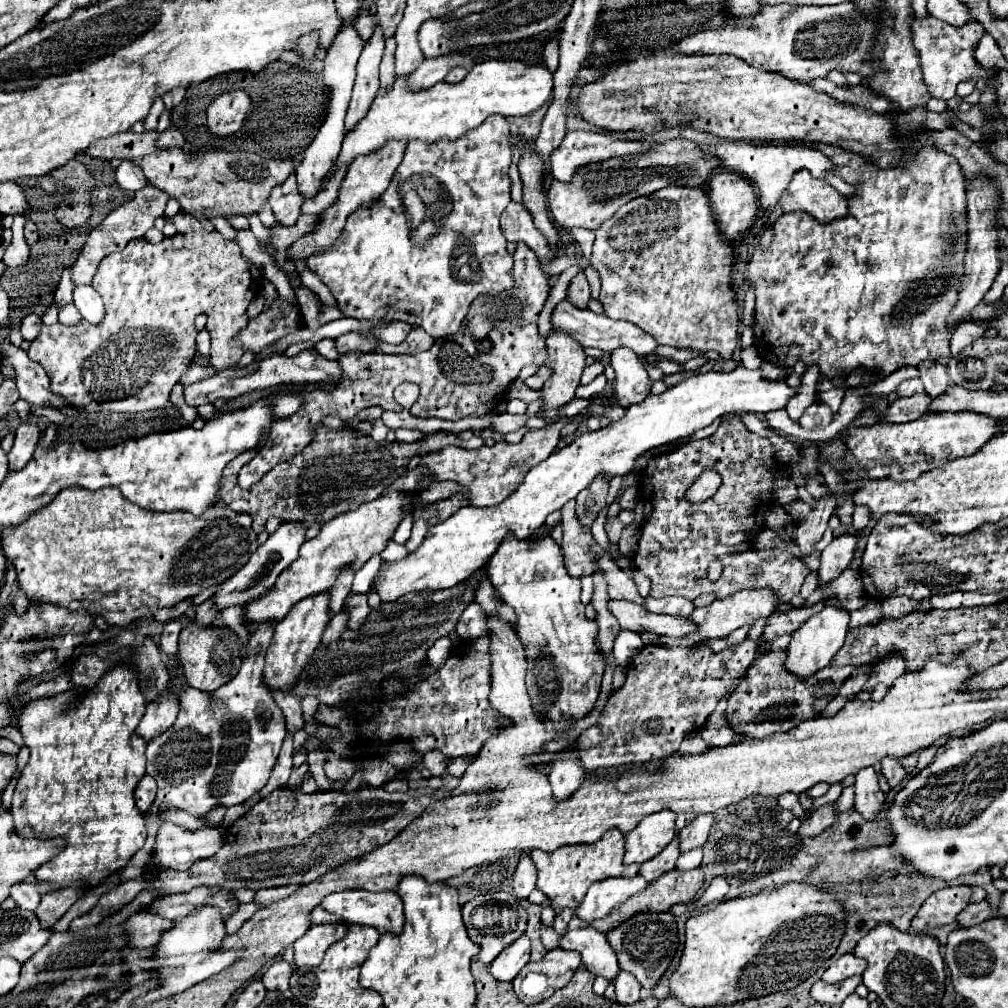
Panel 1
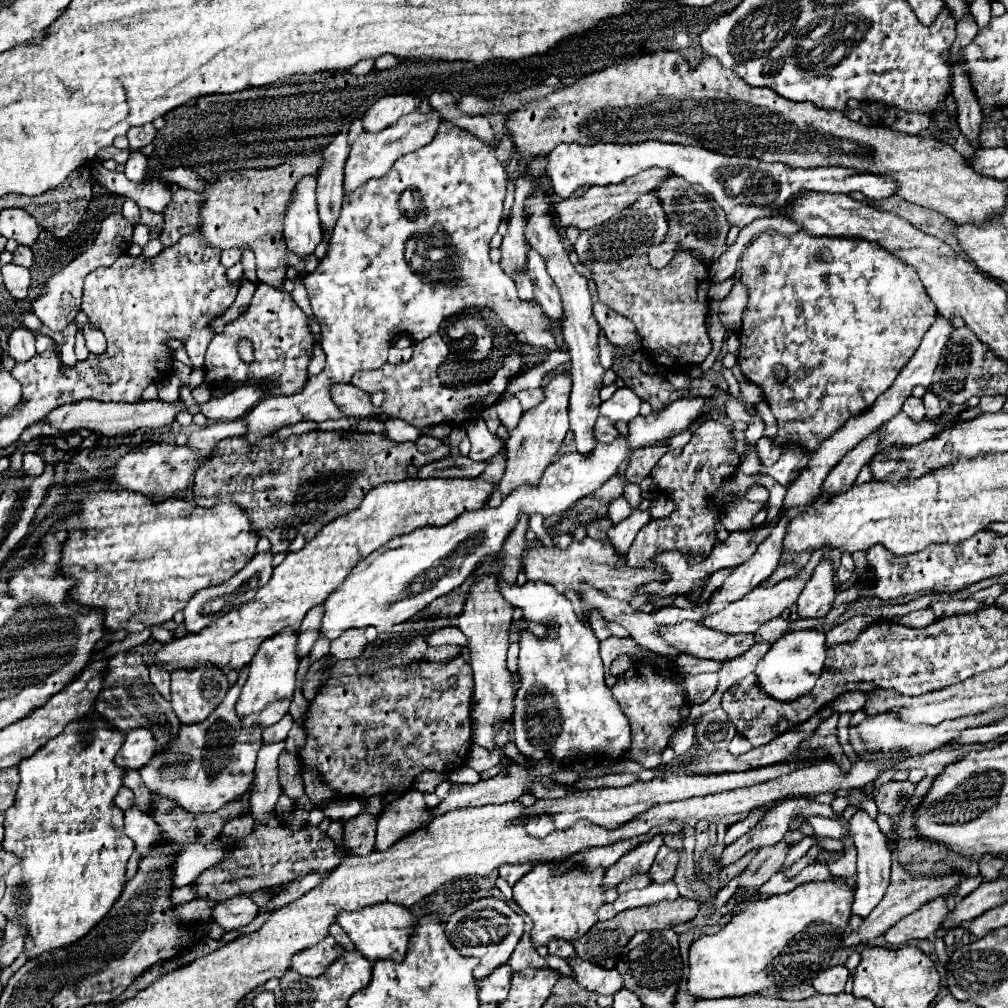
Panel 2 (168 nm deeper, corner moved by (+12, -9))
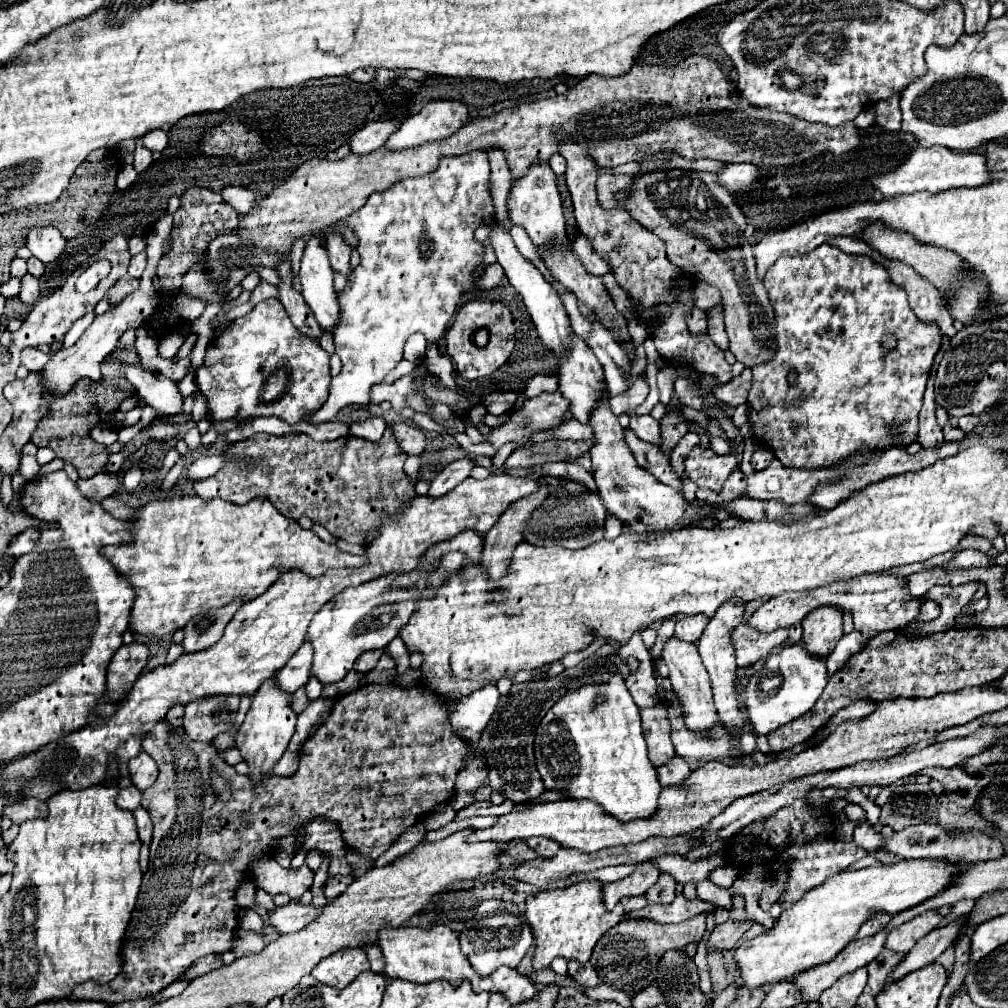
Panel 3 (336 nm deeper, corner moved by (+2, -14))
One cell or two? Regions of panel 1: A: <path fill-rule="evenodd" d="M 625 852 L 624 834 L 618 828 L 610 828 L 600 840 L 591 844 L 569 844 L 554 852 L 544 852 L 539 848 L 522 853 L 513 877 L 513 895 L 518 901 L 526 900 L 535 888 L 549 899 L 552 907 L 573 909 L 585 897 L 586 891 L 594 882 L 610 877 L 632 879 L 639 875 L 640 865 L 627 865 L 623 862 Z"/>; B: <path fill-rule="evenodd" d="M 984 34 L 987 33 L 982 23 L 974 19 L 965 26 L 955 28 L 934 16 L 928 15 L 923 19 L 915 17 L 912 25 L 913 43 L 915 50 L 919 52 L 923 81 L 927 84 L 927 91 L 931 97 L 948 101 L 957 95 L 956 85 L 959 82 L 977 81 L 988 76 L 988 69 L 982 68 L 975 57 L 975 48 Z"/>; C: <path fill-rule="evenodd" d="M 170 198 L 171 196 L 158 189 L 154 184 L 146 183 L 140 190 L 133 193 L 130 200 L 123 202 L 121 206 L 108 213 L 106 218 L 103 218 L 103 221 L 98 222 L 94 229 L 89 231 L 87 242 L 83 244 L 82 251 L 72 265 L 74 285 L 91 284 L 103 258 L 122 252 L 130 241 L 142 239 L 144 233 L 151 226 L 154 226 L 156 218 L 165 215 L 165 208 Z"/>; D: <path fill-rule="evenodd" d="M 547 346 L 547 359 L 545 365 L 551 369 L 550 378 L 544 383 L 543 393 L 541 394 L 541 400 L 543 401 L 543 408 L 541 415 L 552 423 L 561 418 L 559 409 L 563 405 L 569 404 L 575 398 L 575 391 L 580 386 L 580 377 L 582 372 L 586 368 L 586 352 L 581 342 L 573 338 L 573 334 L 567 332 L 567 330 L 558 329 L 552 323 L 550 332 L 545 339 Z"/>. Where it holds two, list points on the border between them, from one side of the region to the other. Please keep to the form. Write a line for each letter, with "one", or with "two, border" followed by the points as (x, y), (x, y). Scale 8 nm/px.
A: two, border (528, 852), (530, 861), (536, 871), (535, 885), (537, 887)
B: one
C: one
D: one

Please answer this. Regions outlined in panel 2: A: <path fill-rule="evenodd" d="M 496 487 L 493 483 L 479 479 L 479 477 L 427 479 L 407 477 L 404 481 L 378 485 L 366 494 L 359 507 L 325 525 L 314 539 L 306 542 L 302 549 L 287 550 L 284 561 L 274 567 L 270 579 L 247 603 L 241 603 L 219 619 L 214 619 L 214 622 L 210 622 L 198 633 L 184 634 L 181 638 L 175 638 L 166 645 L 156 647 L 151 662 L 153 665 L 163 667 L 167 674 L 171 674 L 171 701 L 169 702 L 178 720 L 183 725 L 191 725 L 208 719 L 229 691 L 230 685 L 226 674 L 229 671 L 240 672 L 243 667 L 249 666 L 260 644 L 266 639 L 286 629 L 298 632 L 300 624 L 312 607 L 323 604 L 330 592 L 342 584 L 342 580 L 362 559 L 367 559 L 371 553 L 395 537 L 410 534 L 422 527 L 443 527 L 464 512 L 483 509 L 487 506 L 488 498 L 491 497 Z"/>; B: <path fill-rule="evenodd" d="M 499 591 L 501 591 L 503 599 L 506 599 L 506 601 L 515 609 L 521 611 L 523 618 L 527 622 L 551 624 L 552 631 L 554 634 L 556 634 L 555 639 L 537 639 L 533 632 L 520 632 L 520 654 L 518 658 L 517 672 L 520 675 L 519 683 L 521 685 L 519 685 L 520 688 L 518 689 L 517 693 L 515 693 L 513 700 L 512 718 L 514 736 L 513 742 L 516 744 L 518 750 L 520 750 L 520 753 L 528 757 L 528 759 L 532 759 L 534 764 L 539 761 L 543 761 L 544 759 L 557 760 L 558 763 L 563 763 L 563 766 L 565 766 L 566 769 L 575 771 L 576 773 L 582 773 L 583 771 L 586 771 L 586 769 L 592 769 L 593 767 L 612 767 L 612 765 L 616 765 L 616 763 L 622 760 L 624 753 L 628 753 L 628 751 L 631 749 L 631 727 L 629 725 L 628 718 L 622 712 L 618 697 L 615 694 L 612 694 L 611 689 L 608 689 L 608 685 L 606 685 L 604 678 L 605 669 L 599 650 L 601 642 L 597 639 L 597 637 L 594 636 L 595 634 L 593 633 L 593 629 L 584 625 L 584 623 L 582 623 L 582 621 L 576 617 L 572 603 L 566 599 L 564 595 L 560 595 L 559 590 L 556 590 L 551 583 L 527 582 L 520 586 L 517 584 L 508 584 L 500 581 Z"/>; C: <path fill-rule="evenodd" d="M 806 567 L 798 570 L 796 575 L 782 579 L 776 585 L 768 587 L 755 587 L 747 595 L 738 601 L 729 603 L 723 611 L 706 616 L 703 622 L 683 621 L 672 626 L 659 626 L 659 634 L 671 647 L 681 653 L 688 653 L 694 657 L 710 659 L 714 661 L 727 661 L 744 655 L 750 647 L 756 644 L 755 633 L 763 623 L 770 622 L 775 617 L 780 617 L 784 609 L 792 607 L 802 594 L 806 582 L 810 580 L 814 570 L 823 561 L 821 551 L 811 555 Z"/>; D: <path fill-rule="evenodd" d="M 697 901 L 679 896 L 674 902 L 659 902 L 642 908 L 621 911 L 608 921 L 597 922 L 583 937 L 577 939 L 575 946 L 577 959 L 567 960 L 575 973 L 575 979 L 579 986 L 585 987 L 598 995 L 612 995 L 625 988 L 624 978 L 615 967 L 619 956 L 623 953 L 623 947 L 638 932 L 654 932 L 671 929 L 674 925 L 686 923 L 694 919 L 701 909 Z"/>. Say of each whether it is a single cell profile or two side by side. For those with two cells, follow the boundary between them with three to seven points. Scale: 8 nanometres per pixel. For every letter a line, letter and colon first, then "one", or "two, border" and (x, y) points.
A: two, border (171, 674), (178, 669), (194, 670), (206, 663), (215, 666), (225, 674)
B: one
C: two, border (702, 622), (713, 630), (754, 634)
D: two, border (577, 958), (585, 959), (604, 968), (614, 968)

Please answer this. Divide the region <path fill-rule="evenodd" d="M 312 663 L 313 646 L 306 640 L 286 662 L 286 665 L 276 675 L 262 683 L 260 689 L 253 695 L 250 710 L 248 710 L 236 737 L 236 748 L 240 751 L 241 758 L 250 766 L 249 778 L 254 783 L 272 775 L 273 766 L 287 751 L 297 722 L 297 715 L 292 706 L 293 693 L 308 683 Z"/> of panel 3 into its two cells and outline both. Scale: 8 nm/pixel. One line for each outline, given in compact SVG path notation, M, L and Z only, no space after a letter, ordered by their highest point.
M306 640L286 662L286 665L276 673L277 686L288 693L296 692L298 688L308 683L311 677L312 663L313 646Z
M275 675L262 683L260 689L253 695L250 710L248 710L236 737L236 748L240 751L241 758L250 766L249 778L254 783L272 775L273 766L287 751L297 722L292 698L293 693L285 692L280 686L277 686Z

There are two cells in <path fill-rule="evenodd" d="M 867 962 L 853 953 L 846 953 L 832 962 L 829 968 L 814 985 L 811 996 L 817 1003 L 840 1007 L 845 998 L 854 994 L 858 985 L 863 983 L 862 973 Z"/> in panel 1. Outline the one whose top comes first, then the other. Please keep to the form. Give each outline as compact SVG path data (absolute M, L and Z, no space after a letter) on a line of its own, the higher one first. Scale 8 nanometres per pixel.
M846 953L830 964L822 975L821 980L829 984L842 982L846 978L862 975L866 966L867 962L864 958L858 958L853 953Z
M861 975L846 978L842 982L829 984L818 980L811 986L811 996L817 1003L840 1007L845 998L854 994L858 985L863 983Z

